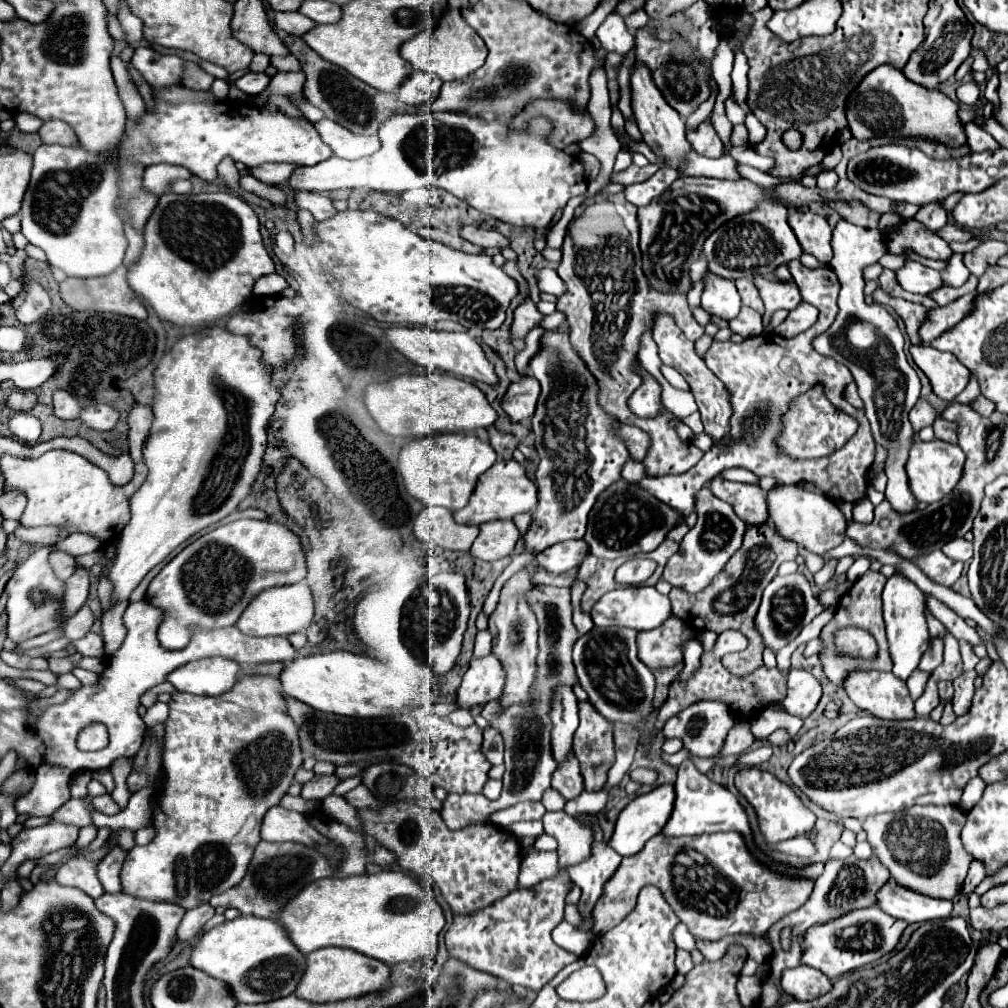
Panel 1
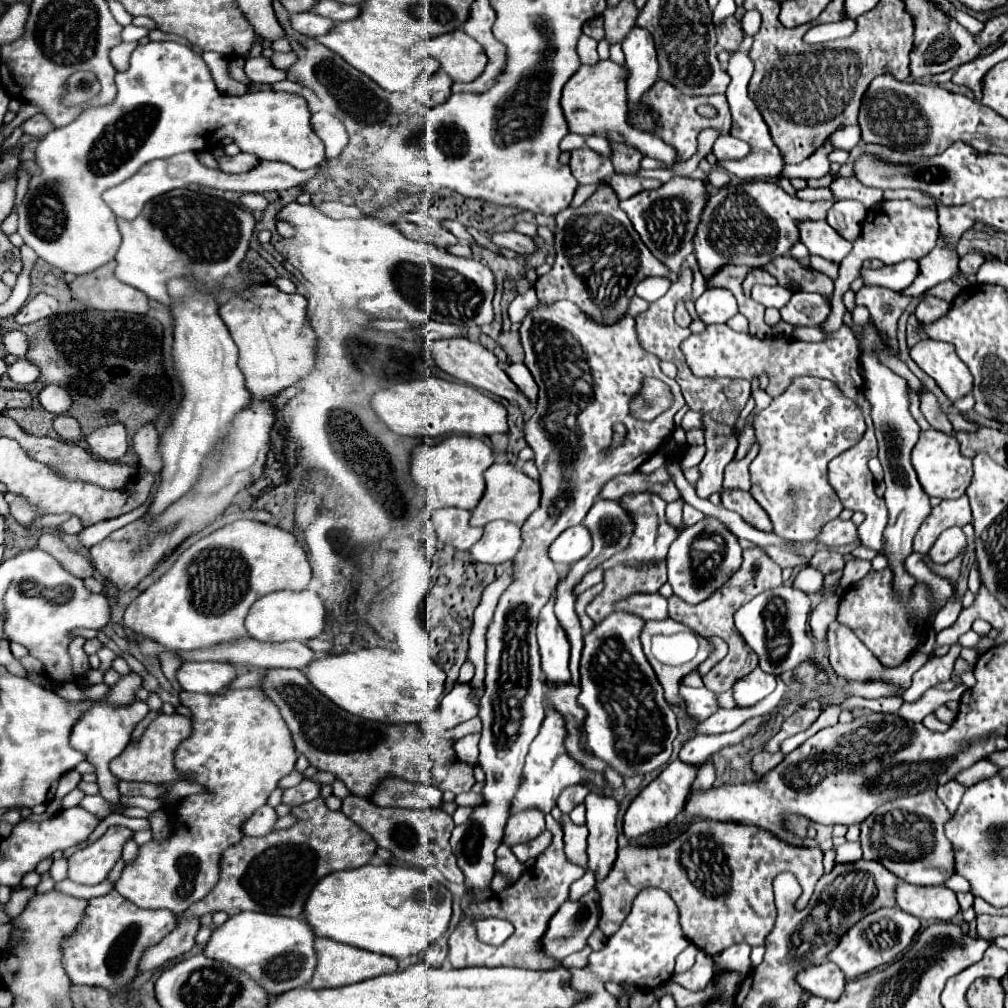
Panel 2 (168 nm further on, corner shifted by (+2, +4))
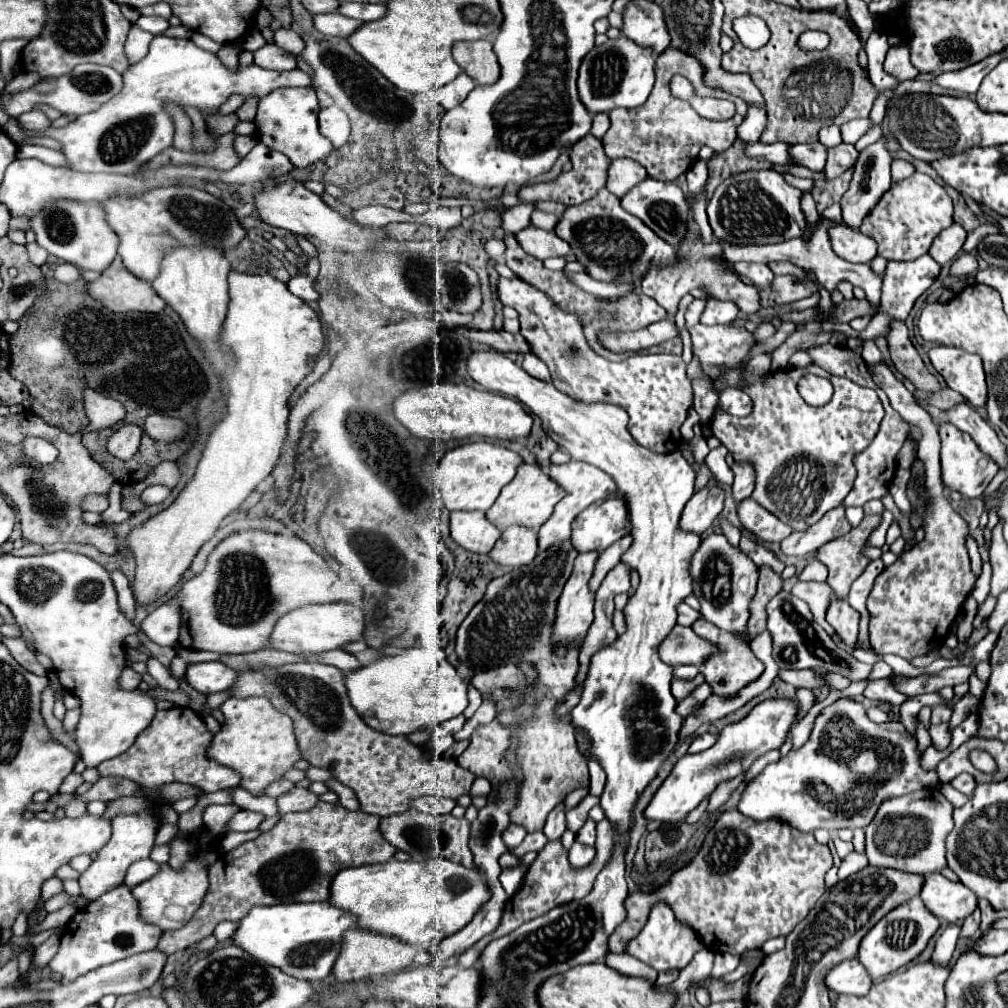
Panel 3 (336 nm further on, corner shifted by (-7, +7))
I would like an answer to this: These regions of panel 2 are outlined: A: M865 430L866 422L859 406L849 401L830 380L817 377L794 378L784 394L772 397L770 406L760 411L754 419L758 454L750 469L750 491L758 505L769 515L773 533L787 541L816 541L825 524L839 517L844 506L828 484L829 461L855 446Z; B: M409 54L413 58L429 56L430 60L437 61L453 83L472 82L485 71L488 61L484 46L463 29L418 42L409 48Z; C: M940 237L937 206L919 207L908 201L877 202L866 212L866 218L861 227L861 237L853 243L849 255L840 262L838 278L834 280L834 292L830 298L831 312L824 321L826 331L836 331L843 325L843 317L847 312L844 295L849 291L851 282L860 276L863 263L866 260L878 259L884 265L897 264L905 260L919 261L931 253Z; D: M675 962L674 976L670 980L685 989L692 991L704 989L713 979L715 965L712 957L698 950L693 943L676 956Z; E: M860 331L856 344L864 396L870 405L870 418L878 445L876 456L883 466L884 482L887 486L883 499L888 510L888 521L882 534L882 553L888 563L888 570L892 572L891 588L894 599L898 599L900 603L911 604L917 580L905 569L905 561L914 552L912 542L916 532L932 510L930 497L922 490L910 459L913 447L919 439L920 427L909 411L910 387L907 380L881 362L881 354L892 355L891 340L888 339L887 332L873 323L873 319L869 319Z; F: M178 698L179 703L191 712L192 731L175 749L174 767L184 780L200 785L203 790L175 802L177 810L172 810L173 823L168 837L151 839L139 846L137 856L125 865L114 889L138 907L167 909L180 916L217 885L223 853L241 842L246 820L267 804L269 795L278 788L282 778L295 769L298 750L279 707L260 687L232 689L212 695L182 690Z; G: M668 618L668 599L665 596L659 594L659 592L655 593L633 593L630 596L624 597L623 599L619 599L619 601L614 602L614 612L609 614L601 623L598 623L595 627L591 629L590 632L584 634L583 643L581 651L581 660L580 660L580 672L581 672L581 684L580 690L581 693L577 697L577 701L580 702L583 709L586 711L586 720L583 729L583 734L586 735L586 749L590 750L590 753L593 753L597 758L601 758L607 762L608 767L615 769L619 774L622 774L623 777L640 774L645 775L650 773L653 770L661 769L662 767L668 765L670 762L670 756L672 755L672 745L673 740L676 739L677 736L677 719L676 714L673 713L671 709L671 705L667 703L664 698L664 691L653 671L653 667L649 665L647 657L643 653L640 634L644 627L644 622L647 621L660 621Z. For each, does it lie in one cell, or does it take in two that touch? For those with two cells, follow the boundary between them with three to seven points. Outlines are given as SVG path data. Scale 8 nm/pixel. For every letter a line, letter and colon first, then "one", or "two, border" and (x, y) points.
A: one
B: one
C: one
D: two, border (699, 950), (695, 954), (694, 962), (690, 967), (682, 972), (674, 973)
E: one
F: one
G: two, border (614, 611), (625, 611), (629, 614), (637, 615), (644, 621)

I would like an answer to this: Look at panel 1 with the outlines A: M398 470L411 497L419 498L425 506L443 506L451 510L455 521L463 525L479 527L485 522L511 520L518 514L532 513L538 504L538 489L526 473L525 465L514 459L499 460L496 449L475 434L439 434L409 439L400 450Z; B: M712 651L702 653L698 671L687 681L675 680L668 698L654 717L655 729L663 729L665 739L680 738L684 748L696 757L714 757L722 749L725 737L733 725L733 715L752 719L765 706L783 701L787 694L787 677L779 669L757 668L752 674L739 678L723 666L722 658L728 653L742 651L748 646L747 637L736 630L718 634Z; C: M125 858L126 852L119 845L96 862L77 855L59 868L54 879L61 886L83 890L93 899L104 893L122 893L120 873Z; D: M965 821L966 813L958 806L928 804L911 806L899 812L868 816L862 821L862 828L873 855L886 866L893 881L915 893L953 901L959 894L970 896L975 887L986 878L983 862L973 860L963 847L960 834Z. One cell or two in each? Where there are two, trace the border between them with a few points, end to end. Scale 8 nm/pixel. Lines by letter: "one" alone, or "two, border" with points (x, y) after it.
A: two, border (497, 458), (477, 479), (474, 490), (466, 504), (453, 512)
B: two, border (733, 714), (722, 701), (703, 699), (690, 703), (673, 715), (663, 725), (663, 728)
C: two, border (99, 860), (95, 867), (95, 874), (99, 878), (104, 892)
D: two, border (974, 860), (968, 867), (959, 890), (960, 893)

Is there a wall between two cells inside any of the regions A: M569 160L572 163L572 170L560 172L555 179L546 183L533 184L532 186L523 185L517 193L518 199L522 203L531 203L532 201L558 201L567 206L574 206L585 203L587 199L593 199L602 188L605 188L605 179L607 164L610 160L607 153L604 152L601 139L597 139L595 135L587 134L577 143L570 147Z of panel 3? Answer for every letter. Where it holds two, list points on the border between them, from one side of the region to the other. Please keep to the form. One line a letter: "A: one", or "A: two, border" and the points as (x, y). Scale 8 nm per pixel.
A: one

